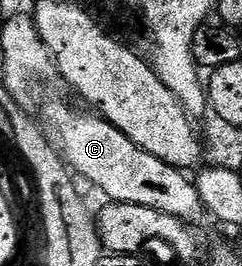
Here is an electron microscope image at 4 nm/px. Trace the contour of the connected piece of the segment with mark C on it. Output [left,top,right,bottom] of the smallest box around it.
[41,101,204,223]

